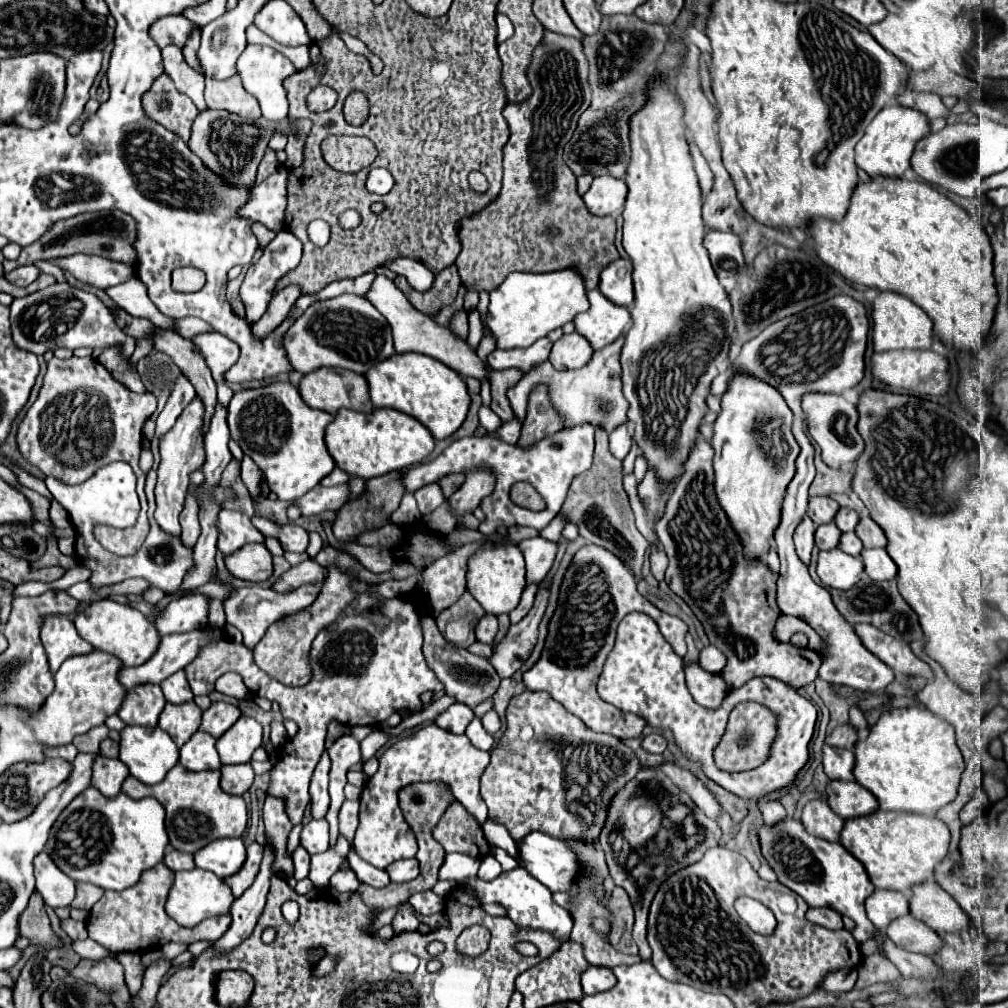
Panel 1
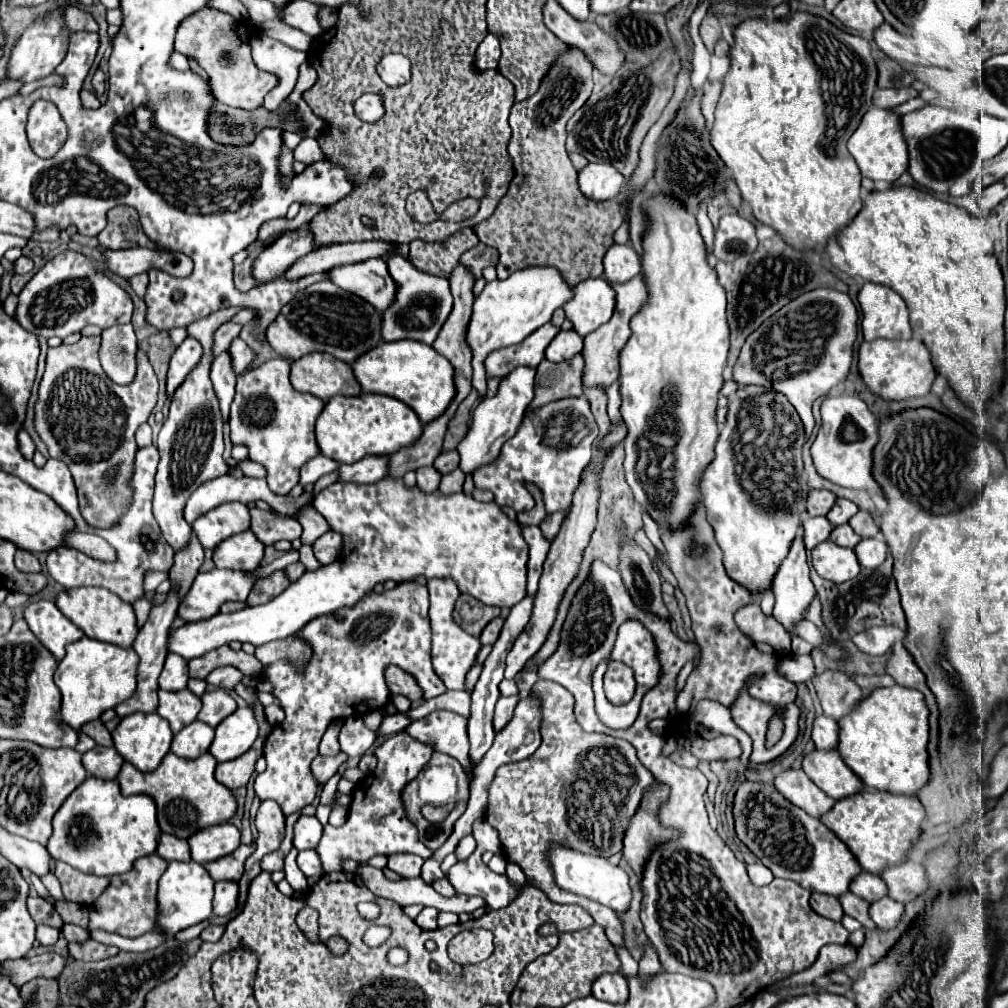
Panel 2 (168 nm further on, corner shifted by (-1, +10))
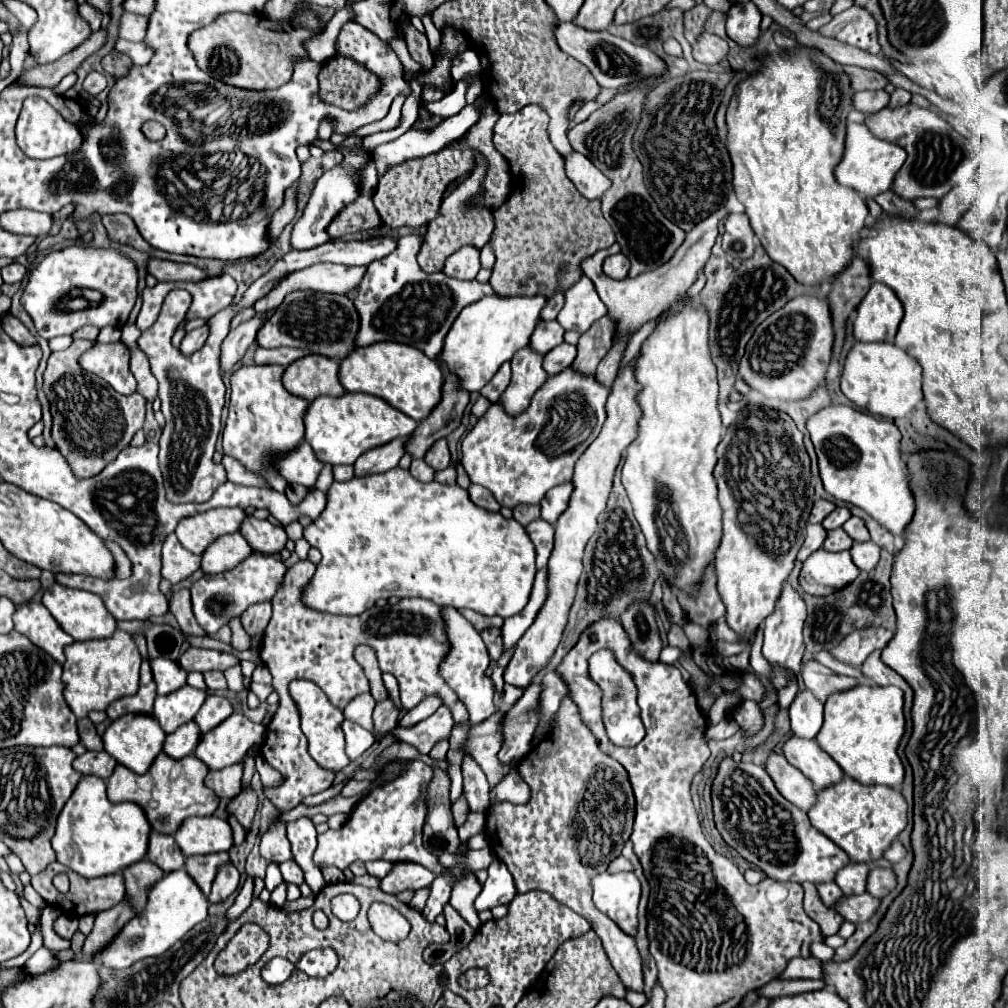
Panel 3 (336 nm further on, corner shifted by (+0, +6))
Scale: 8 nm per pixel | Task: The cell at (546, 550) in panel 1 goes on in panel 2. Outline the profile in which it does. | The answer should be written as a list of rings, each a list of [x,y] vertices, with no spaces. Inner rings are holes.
[[[556,511],[556,513],[552,513],[552,515],[546,515],[546,519],[540,523],[542,533],[544,533],[550,541],[552,541],[552,537],[556,537],[556,533],[558,533],[562,521],[564,521],[564,513],[566,513],[566,511]]]

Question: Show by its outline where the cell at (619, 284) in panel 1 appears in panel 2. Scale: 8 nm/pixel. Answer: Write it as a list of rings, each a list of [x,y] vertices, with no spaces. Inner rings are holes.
[[[612,245],[604,257],[604,277],[612,283],[624,283],[642,271],[638,253],[628,245]]]

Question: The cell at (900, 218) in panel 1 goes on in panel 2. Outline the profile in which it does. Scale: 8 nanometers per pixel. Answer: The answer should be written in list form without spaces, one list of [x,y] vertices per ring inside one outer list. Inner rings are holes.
[[[890,187],[886,191],[868,193],[868,197],[864,197],[862,213],[836,235],[836,241],[840,243],[854,275],[872,283],[888,285],[906,301],[912,333],[922,339],[930,351],[934,371],[948,381],[956,397],[964,405],[976,409],[988,405],[1002,389],[1004,381],[1006,297],[994,245],[986,233],[986,221],[980,221],[956,205],[938,201],[920,189]]]

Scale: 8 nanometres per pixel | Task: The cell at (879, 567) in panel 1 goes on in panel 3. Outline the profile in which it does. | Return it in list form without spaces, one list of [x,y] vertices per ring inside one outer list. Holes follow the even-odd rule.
[[[873,541],[855,543],[855,545],[851,547],[853,563],[855,563],[861,571],[871,571],[871,569],[875,569],[875,565],[879,563],[879,553],[881,553],[881,547],[875,545]]]

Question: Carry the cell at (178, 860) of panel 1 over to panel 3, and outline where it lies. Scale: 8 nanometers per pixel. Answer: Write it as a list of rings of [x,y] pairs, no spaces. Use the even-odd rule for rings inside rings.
[[[151,831],[151,837],[149,837],[147,859],[153,861],[155,865],[159,865],[165,873],[183,869],[183,865],[185,865],[185,855],[177,847],[175,839],[171,835],[155,833],[155,831]]]

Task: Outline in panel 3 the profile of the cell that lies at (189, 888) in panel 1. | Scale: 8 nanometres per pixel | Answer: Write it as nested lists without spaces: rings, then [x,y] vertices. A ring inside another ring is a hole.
[[[185,869],[165,873],[163,879],[157,881],[149,891],[147,909],[139,917],[131,919],[119,931],[113,943],[95,957],[95,963],[103,963],[111,969],[121,971],[139,959],[157,957],[165,953],[173,943],[177,943],[193,925],[205,921],[207,909],[209,909],[209,901],[205,893],[199,889],[199,885],[195,885],[195,881],[191,881],[191,875]]]

